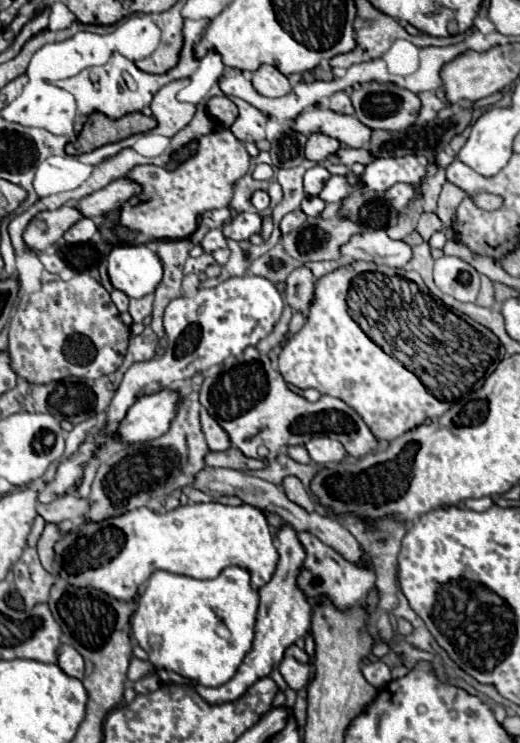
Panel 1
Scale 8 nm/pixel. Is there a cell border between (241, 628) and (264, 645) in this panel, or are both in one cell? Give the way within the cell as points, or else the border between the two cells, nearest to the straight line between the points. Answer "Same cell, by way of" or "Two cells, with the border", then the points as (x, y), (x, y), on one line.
Two cells, with the border (199, 685), (217, 687), (225, 684), (237, 673), (241, 662), (251, 651), (256, 632), (256, 617), (259, 605), (258, 592)

